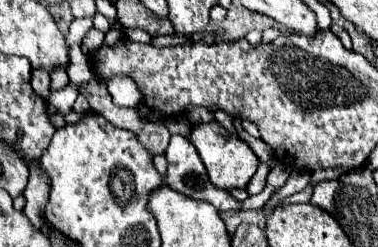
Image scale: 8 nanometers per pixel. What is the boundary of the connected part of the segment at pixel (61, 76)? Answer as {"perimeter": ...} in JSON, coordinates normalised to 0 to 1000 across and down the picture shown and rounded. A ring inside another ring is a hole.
{"perimeter":[[[164,271],[132,287],[132,312],[138,312],[138,360],[143,360],[143,368],[148,368],[148,360],[164,360],[164,352],[175,352],[175,344],[185,336],[185,312],[180,312],[175,287],[164,287]]]}

